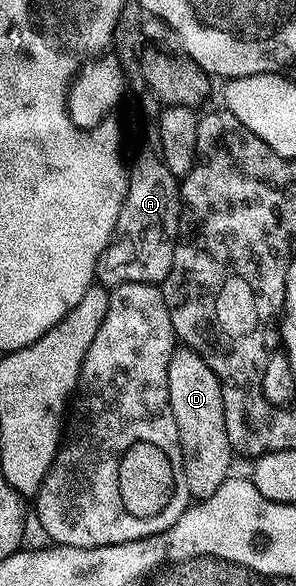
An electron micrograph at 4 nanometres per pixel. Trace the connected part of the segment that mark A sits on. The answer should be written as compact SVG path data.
M141 148L139 153L130 161L128 190L124 196L122 211L118 215L116 232L96 264L96 281L105 287L115 287L122 283L155 285L164 282L172 266L178 234L182 229L182 206L177 177L168 170L164 158L159 153L148 151L146 148Z

